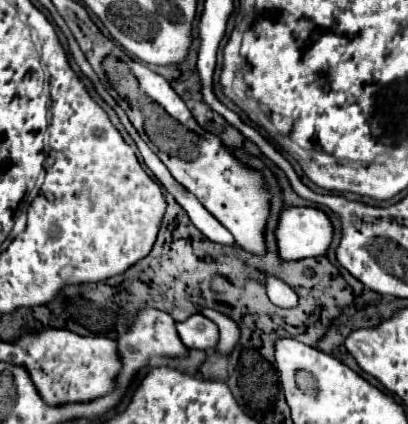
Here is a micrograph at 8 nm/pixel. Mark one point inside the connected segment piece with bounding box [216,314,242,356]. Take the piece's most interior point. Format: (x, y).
(232, 334)

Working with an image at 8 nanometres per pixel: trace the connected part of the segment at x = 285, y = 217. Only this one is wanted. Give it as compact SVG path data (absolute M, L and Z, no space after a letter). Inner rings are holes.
M284 208L276 228L278 254L284 260L324 256L334 238L332 220L318 208Z

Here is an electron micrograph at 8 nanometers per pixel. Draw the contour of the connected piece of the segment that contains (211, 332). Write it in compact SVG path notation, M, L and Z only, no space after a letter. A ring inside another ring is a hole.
M194 314L188 320L176 324L182 342L196 350L214 350L218 344L218 326L204 318L202 314Z

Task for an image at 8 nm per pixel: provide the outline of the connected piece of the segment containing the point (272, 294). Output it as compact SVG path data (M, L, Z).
M262 272L262 276L264 276L264 284L266 284L266 294L272 300L272 304L276 304L280 308L298 306L298 294L292 290L292 286L288 286L286 282L280 282L280 278L274 278L272 274Z

